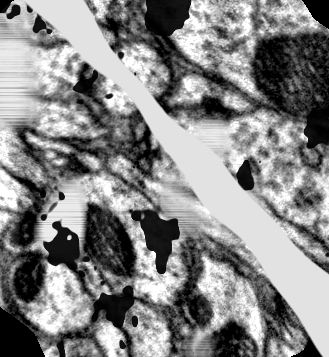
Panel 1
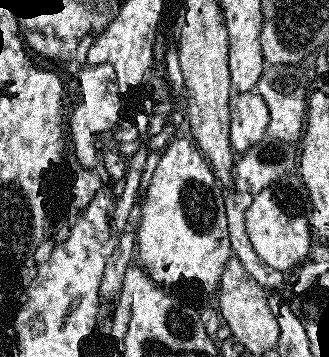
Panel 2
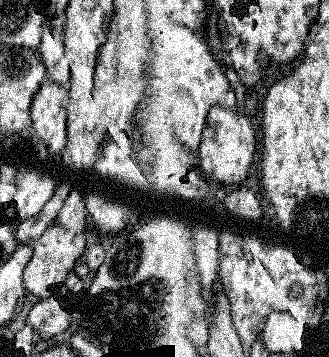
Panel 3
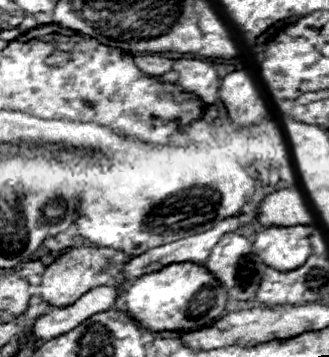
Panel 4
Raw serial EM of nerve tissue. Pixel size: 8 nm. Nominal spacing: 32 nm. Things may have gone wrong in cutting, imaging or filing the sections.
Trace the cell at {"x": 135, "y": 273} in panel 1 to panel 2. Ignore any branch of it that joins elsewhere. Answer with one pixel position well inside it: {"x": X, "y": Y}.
{"x": 183, "y": 241}

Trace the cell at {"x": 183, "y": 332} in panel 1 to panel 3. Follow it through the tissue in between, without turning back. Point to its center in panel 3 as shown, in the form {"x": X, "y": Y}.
{"x": 94, "y": 256}

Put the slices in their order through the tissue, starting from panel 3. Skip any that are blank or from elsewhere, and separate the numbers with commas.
3, 2, 4, 1

